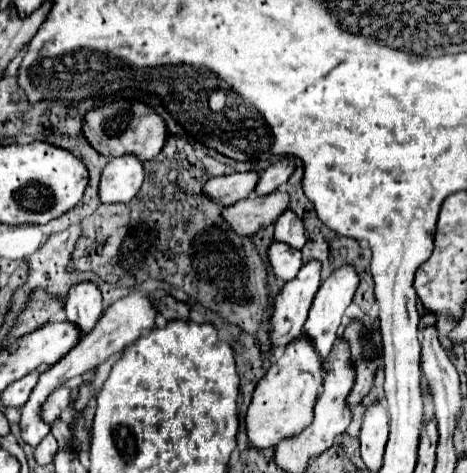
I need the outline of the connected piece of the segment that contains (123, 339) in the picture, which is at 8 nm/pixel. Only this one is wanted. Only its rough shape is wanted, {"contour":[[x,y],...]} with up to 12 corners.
{"contour":[[130,293],[40,375],[22,409],[24,443],[50,433],[40,405],[154,327],[156,309]]}

